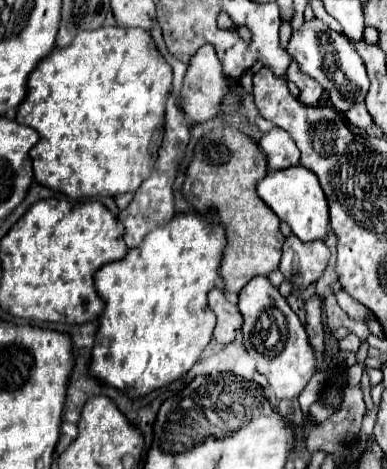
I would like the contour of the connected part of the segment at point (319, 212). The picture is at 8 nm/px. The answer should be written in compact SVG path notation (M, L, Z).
M295 165L279 171L269 171L263 179L257 181L257 195L275 211L281 221L291 227L293 235L297 235L303 243L325 239L329 231L329 207L317 175L307 167Z

